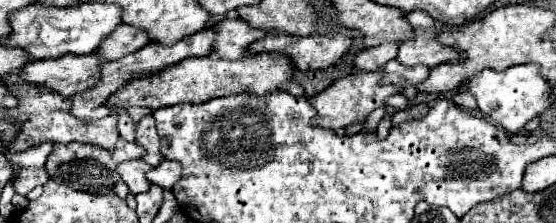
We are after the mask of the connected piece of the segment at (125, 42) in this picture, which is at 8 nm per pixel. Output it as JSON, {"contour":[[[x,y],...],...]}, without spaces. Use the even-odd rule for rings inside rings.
{"contour":[[[122,23],[118,25],[118,29],[114,29],[114,33],[110,33],[110,37],[106,37],[106,41],[102,41],[102,49],[96,49],[96,51],[102,53],[106,61],[114,61],[114,59],[120,59],[122,55],[136,53],[148,43],[150,43],[150,37],[146,31],[134,25]]]}

